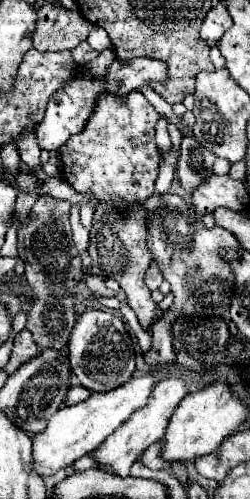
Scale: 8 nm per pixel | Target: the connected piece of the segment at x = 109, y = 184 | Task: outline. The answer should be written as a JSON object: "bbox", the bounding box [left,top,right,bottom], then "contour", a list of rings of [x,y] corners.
{"bbox":[60,92,160,202],"contour":[[[140,92],[126,98],[102,96],[84,132],[70,136],[60,148],[62,176],[74,190],[90,190],[100,202],[142,202],[150,198],[160,164],[154,140],[158,120],[160,114]]]}

